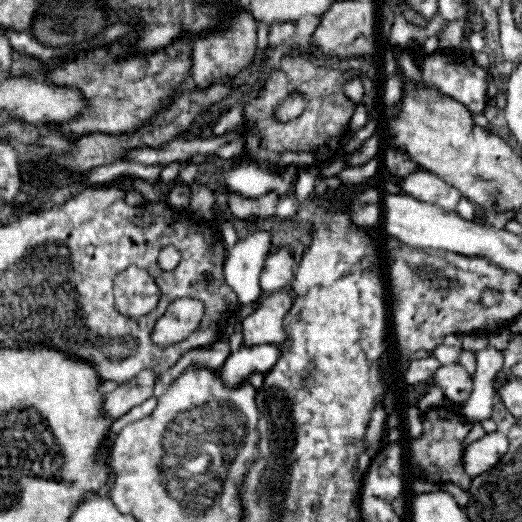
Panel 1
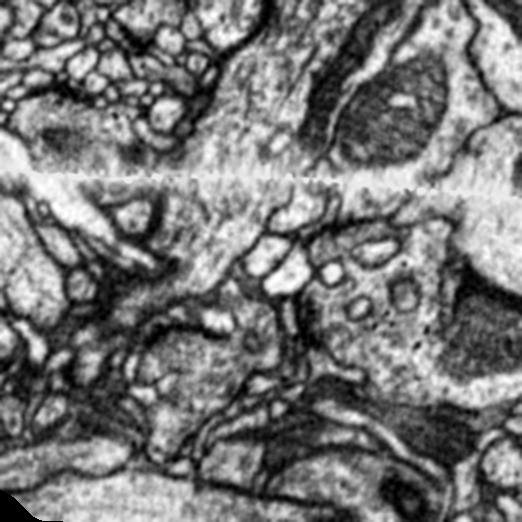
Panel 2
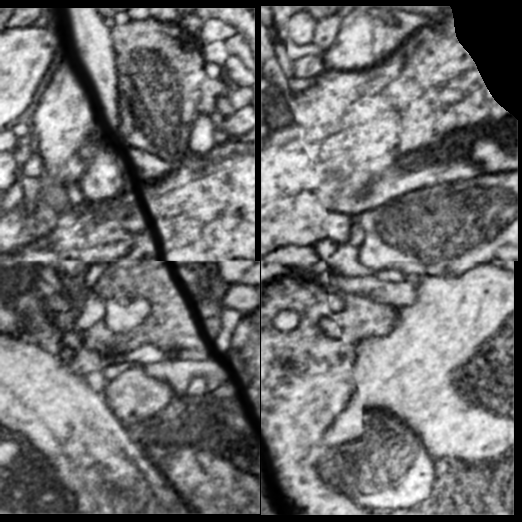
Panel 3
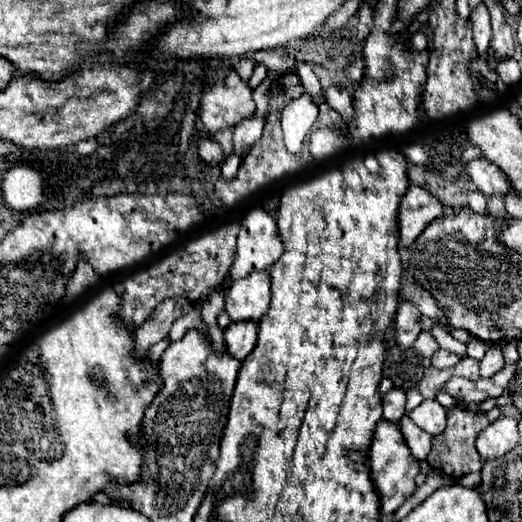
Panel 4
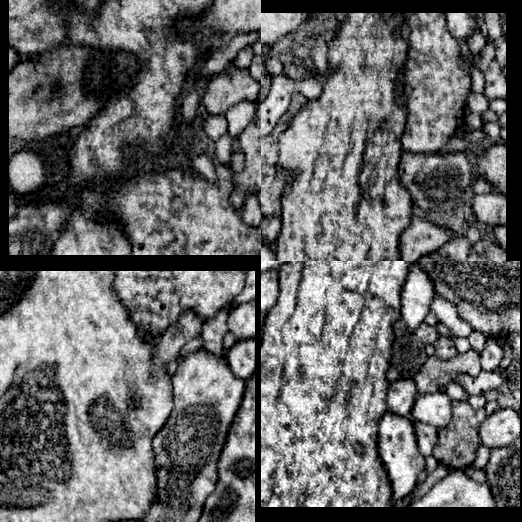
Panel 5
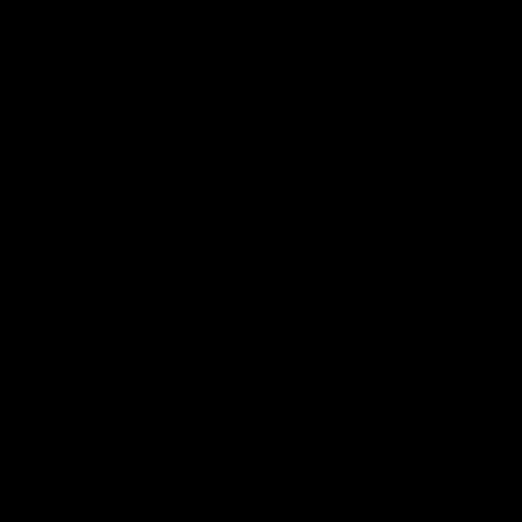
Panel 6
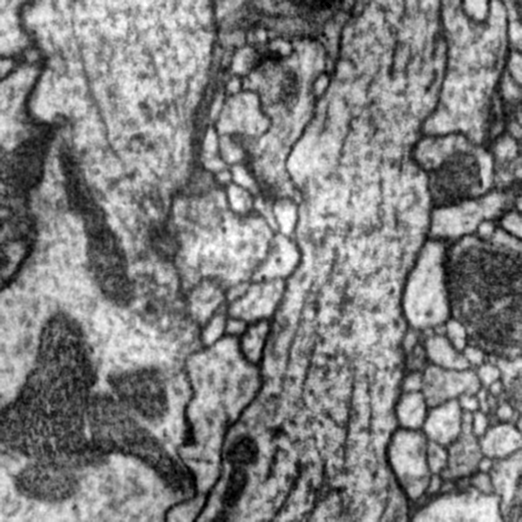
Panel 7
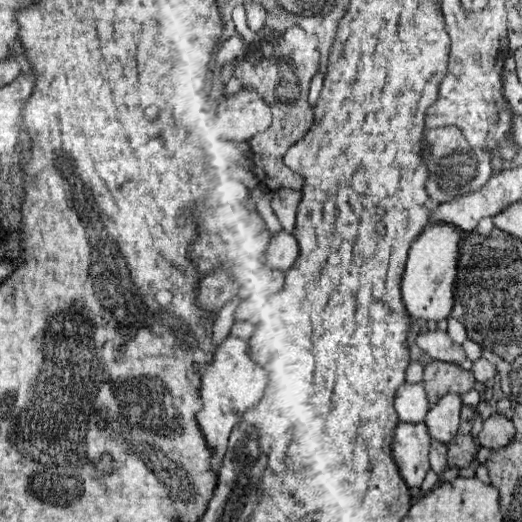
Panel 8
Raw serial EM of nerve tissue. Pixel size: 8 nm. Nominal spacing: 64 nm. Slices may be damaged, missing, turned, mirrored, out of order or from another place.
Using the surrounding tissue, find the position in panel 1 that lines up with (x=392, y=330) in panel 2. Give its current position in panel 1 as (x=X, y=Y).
(x=128, y=250)

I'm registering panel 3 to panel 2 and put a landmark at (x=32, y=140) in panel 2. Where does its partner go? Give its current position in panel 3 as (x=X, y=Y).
(x=128, y=63)

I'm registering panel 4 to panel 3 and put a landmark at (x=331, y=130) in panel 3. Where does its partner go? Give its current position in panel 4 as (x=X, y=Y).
(x=323, y=393)

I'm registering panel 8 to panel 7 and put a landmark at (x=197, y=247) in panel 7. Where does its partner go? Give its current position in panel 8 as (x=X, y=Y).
(x=199, y=253)

